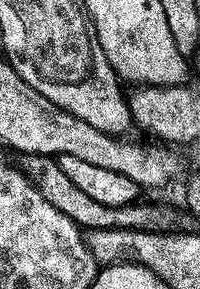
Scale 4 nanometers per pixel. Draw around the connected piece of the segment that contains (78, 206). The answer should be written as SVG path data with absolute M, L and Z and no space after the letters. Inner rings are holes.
M25 154L21 160L20 168L22 172L42 190L44 199L48 199L48 203L52 203L52 207L56 207L56 211L60 211L64 215L71 217L83 230L143 229L166 231L171 228L169 213L156 205L133 203L122 206L106 206L104 203L97 202L96 199L88 195L87 192L82 191L80 187L61 170L57 160L55 160L53 156Z

